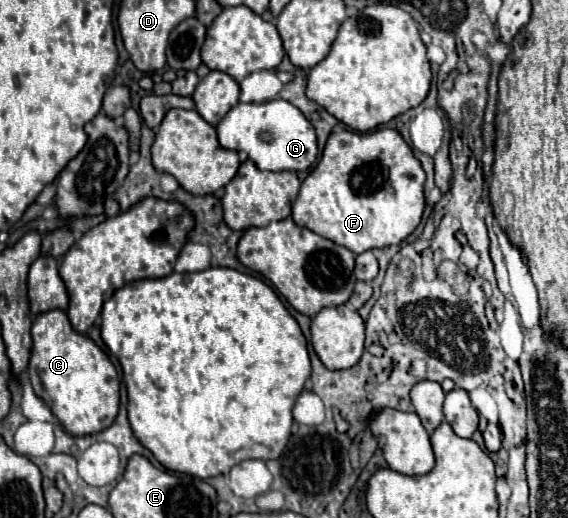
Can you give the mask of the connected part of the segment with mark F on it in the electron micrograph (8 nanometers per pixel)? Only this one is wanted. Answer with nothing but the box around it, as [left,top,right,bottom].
[292,129,424,253]

